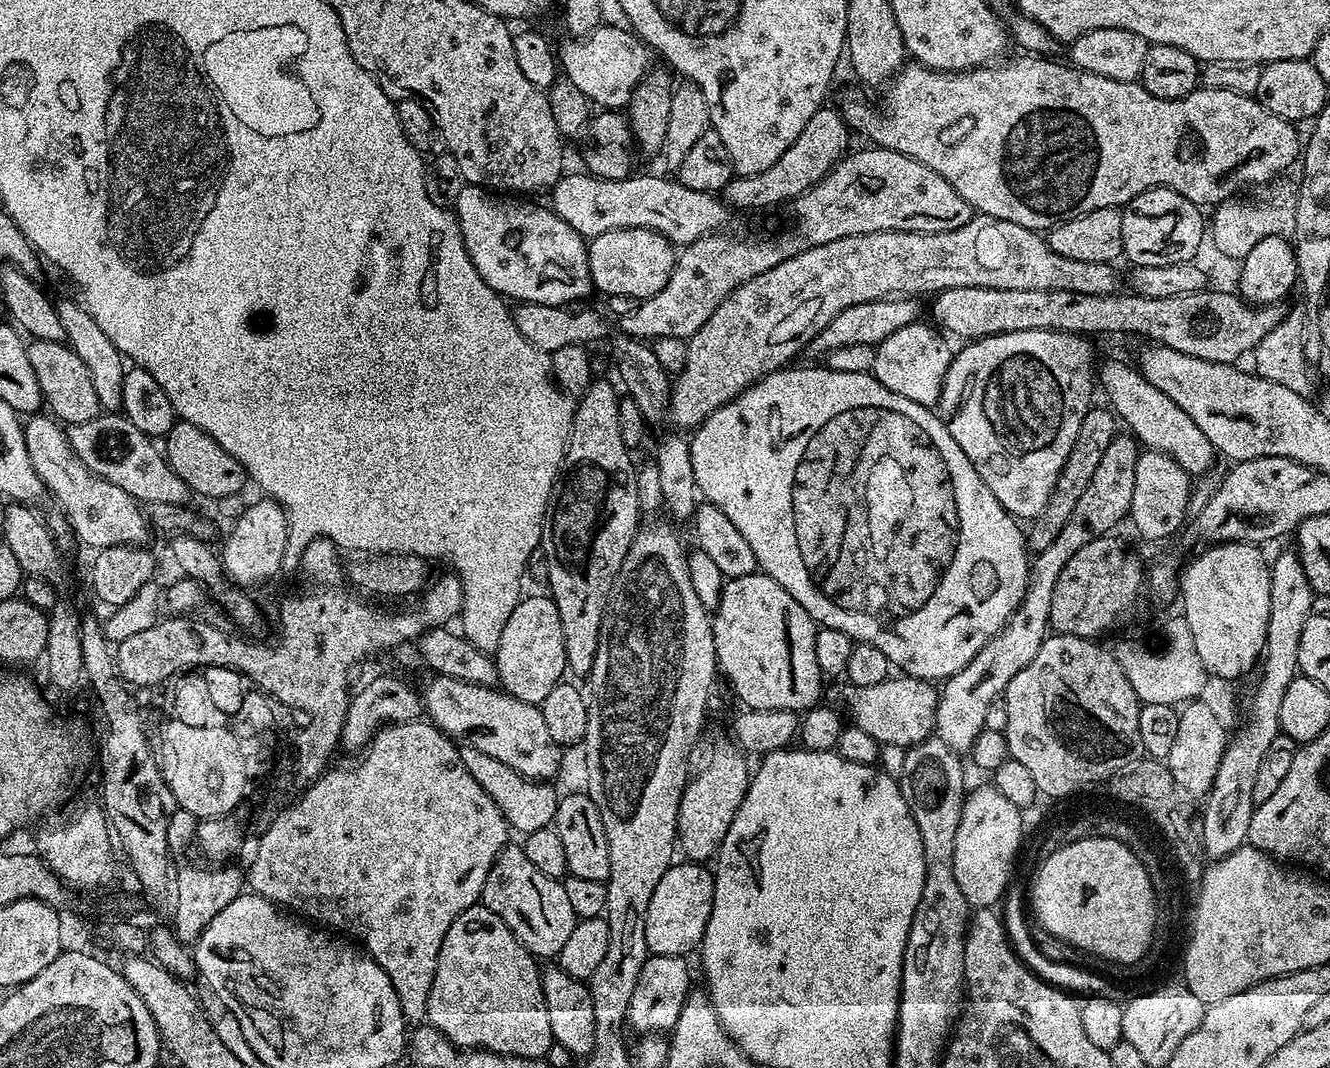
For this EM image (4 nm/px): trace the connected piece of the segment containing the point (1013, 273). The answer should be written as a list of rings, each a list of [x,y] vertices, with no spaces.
[[[983,214],[973,215],[966,226],[958,226],[958,230],[942,230],[941,232],[875,232],[874,234],[858,234],[857,236],[847,236],[838,238],[834,242],[826,242],[822,246],[814,246],[802,250],[798,254],[791,256],[786,262],[778,262],[766,274],[758,274],[758,278],[750,278],[741,288],[735,288],[733,292],[706,318],[706,322],[698,329],[696,333],[687,339],[688,349],[686,350],[686,366],[671,381],[671,396],[667,407],[667,419],[673,420],[680,428],[695,430],[699,428],[700,423],[712,413],[716,408],[721,408],[726,402],[730,402],[740,392],[745,392],[749,386],[756,384],[763,378],[769,376],[771,372],[778,372],[795,358],[799,352],[803,353],[817,334],[828,325],[831,320],[846,306],[858,306],[858,302],[874,302],[885,298],[895,297],[897,294],[903,294],[905,297],[912,298],[916,292],[928,292],[935,294],[945,292],[951,288],[961,288],[962,286],[982,286],[983,288],[997,288],[998,290],[1074,290],[1074,294],[1098,294],[1099,296],[1110,296],[1117,291],[1116,272],[1112,264],[1103,264],[1102,262],[1078,262],[1078,258],[1062,258],[1062,254],[1054,254],[1050,250],[1047,239],[1039,231],[1018,226],[1018,222],[1006,222],[1002,218],[985,216]]]

